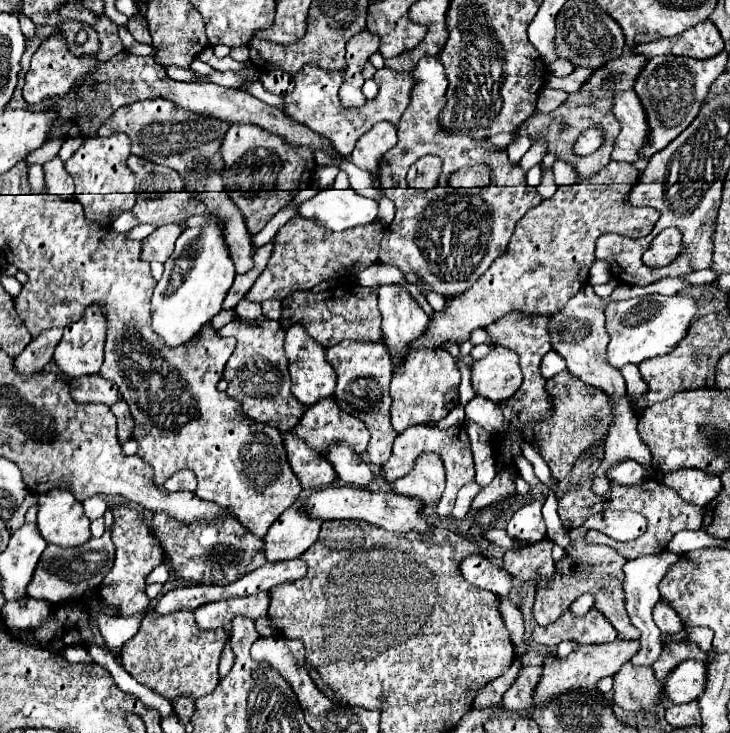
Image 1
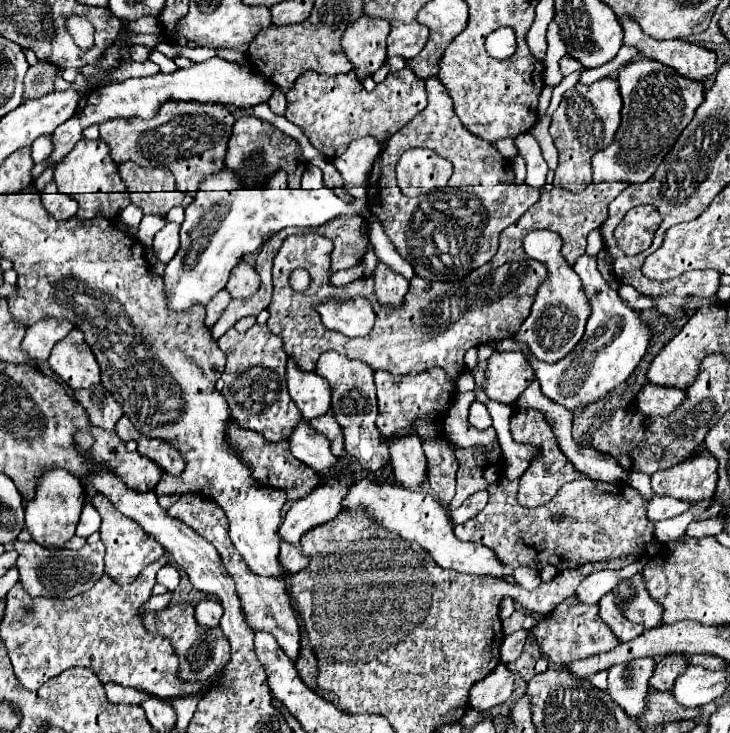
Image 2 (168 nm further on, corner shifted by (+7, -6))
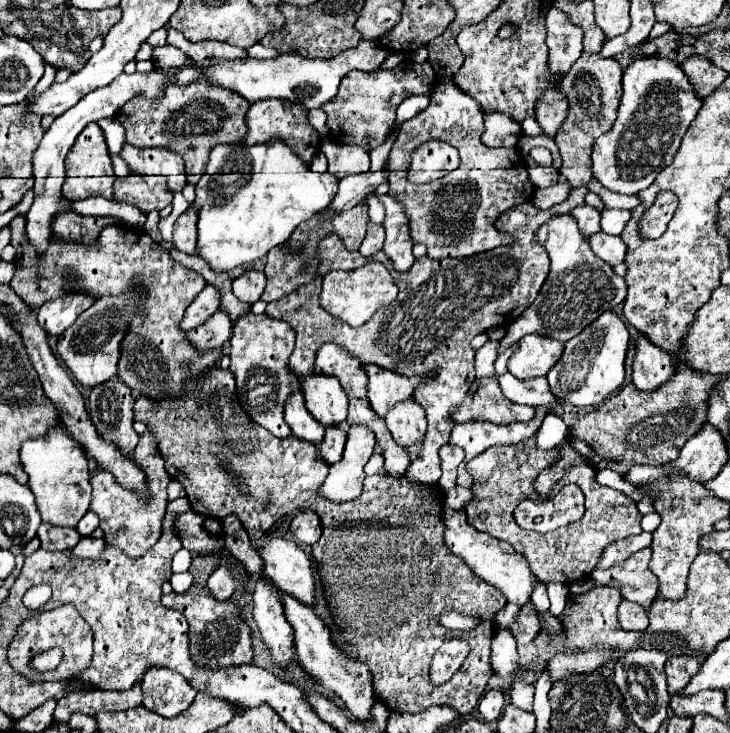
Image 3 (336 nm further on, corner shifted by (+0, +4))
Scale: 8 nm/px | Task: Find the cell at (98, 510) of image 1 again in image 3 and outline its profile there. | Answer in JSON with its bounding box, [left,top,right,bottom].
[77,510,99,536]

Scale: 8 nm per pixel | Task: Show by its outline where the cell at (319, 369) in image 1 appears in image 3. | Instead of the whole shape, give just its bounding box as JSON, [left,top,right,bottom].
[303,374,347,426]

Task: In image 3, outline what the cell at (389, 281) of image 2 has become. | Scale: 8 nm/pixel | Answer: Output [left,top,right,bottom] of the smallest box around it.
[379,194,415,272]

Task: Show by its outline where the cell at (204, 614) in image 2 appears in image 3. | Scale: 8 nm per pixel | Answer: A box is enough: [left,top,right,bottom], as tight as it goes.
[207,568,235,602]

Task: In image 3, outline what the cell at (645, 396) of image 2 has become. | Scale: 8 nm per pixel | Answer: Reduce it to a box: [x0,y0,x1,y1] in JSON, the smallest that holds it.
[633,338,677,392]

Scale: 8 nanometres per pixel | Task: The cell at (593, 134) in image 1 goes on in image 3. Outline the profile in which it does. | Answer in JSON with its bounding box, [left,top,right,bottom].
[555,54,623,188]

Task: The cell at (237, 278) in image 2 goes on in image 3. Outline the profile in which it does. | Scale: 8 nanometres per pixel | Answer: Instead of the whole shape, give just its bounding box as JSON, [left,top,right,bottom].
[233,270,265,304]

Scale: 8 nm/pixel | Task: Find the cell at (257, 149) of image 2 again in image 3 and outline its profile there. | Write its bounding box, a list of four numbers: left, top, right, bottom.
[243,100,321,162]

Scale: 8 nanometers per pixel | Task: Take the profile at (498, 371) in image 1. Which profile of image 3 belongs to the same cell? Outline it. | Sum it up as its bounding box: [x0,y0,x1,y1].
[509,334,563,380]

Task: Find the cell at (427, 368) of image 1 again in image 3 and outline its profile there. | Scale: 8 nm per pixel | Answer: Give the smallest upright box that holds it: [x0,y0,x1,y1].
[365,364,435,418]

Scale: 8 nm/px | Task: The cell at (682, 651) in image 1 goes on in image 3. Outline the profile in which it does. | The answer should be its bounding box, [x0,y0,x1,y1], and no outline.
[665,654,699,692]

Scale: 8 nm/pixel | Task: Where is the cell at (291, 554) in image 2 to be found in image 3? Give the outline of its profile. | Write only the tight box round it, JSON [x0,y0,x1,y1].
[291,512,321,546]

